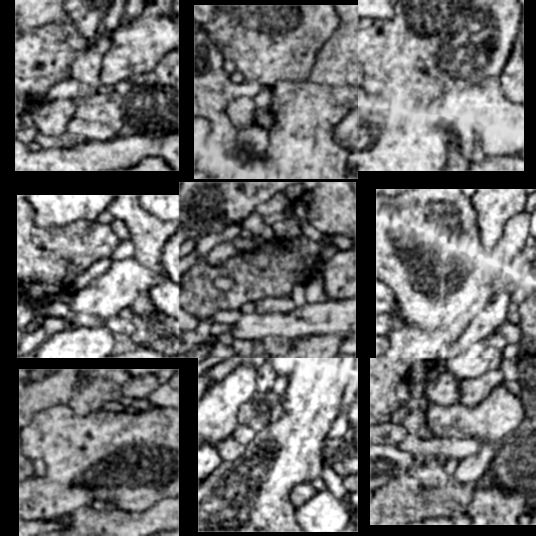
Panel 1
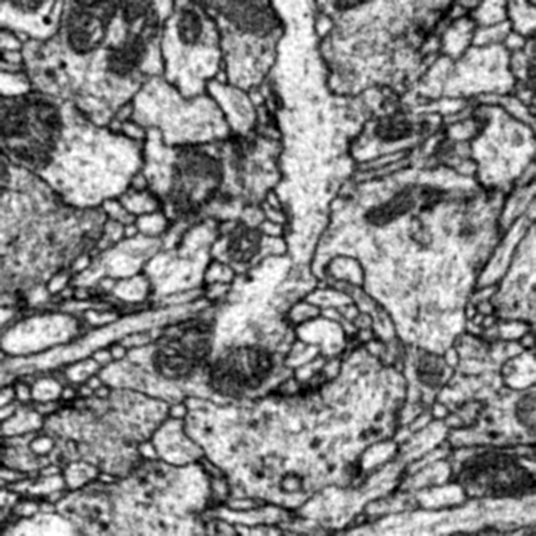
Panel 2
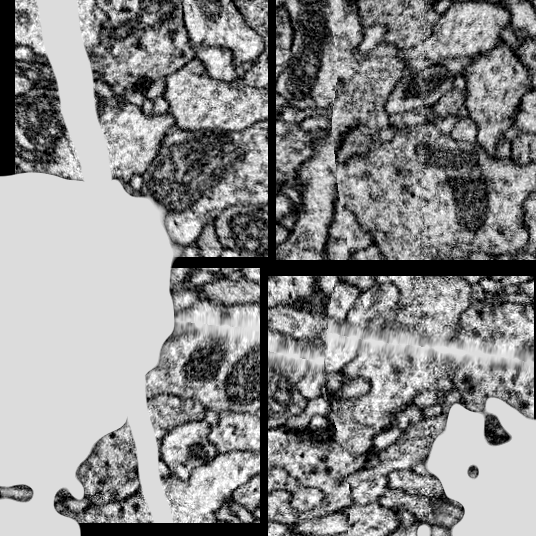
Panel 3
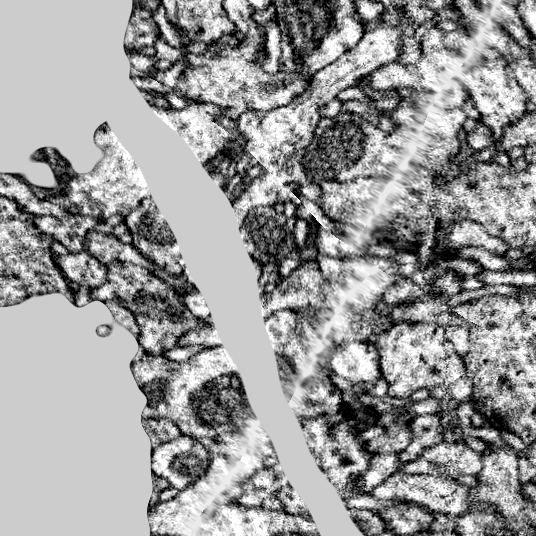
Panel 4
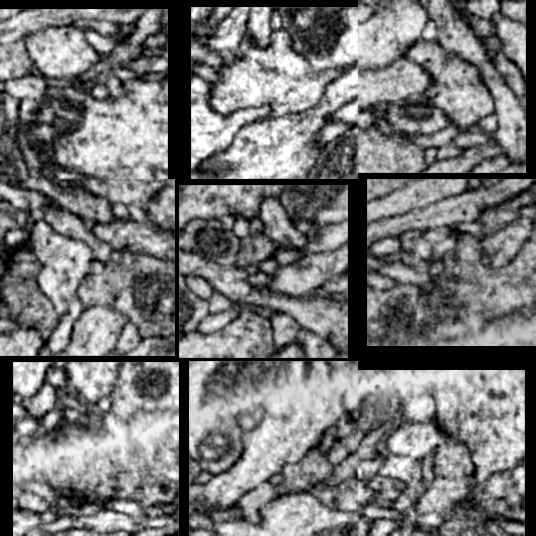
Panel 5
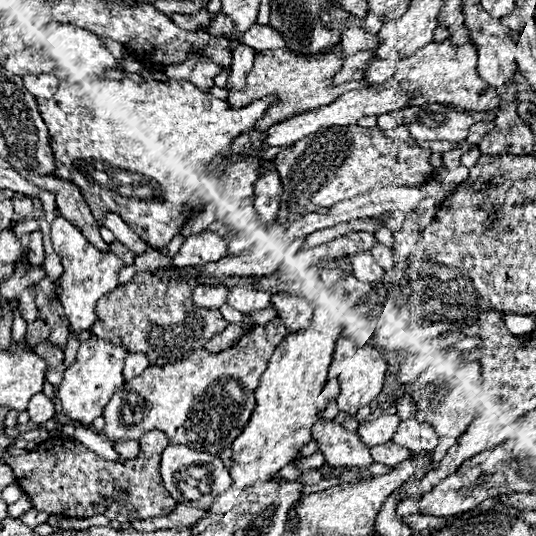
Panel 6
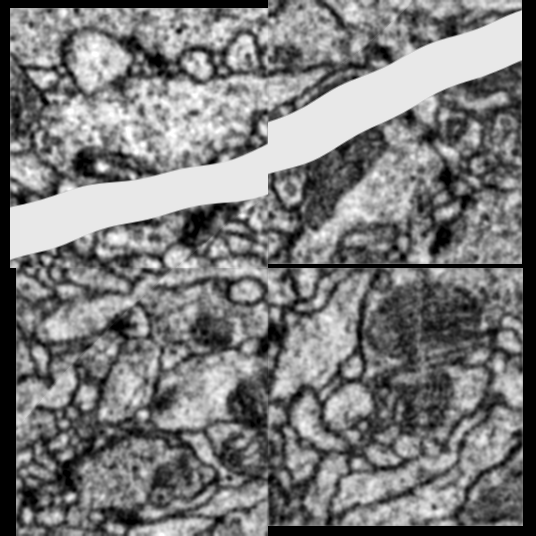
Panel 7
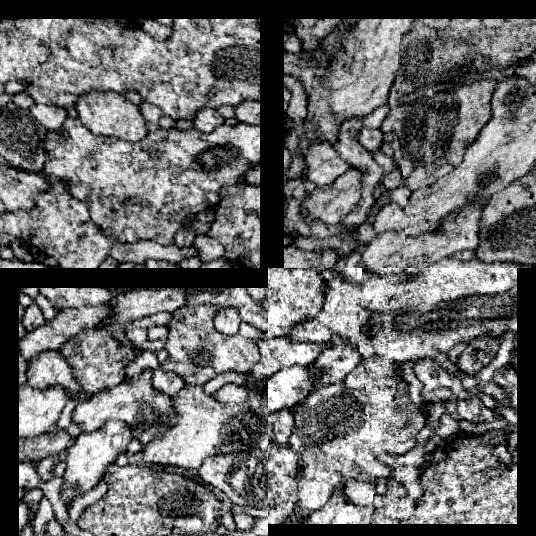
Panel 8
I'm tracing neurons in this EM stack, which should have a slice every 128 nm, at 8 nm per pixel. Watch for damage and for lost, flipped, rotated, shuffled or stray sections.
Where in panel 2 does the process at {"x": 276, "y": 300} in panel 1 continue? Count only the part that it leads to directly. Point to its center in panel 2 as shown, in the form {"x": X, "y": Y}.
{"x": 77, "y": 474}

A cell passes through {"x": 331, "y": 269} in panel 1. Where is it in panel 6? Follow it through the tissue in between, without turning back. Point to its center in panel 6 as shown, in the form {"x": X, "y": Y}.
{"x": 179, "y": 467}

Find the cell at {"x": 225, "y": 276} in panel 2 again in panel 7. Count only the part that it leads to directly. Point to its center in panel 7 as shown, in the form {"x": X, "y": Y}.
{"x": 246, "y": 291}

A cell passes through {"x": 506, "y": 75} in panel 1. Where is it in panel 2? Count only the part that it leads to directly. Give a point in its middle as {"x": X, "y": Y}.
{"x": 192, "y": 51}

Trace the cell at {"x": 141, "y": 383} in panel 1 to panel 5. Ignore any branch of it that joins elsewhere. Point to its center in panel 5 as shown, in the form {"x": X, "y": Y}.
{"x": 286, "y": 329}

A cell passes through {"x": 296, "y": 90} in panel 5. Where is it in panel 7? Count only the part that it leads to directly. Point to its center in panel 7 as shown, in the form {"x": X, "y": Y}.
{"x": 306, "y": 27}

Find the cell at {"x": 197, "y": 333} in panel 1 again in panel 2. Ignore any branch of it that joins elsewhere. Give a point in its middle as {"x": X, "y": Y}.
{"x": 5, "y": 498}

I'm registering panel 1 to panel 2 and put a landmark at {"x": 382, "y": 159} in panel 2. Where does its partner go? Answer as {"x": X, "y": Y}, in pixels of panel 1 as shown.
{"x": 385, "y": 490}

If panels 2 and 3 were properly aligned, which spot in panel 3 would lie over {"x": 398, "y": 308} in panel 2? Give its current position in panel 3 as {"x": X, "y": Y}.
{"x": 394, "y": 299}

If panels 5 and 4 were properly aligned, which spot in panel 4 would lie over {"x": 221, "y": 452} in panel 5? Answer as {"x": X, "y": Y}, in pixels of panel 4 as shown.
{"x": 198, "y": 468}

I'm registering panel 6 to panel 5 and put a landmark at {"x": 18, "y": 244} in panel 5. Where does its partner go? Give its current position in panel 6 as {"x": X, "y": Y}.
{"x": 36, "y": 245}

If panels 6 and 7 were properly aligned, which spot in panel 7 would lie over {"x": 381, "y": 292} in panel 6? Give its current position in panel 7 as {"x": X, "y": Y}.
{"x": 401, "y": 299}

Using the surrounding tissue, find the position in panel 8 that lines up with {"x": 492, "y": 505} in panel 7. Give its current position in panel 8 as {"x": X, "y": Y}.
{"x": 495, "y": 240}

